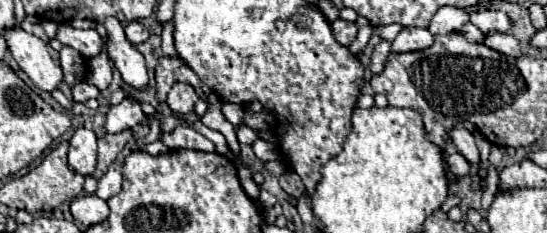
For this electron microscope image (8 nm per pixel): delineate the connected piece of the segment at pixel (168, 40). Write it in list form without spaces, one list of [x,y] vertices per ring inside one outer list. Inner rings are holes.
[[[170,23],[162,25],[162,51],[166,57],[178,57],[176,49],[174,49],[174,27]]]

